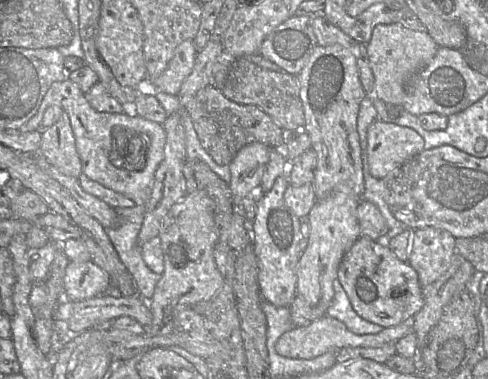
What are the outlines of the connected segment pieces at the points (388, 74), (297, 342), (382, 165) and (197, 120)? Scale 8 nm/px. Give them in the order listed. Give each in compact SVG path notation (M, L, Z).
M400 23L378 24L366 44L370 67L374 75L373 95L386 103L403 103L407 82L435 56L439 46L425 31L415 31Z
M324 315L308 326L295 327L284 333L276 343L276 351L286 358L313 359L330 350L339 350L343 347L378 347L389 342L395 343L411 332L413 332L412 320L383 328L377 334L355 334L340 320Z
M376 119L367 131L367 161L370 174L378 179L423 151L424 140L412 128Z
M207 85L185 102L194 129L202 147L219 165L229 165L235 154L244 146L259 142L273 149L282 149L286 132L262 109L255 105L243 105L226 98L222 90Z

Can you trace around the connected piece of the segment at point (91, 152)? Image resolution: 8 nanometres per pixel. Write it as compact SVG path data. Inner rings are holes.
M67 78L51 84L35 115L22 125L20 130L22 132L41 130L43 115L46 109L53 105L60 106L69 116L76 150L82 162L82 173L104 187L132 199L135 204L146 205L151 197L156 170L164 159L166 144L164 126L137 116L128 111L128 108L121 113L98 112L91 107L79 86ZM113 128L123 129L116 134L111 132ZM126 130L147 135L151 141L149 150L146 152L146 144L139 135L134 138Z

